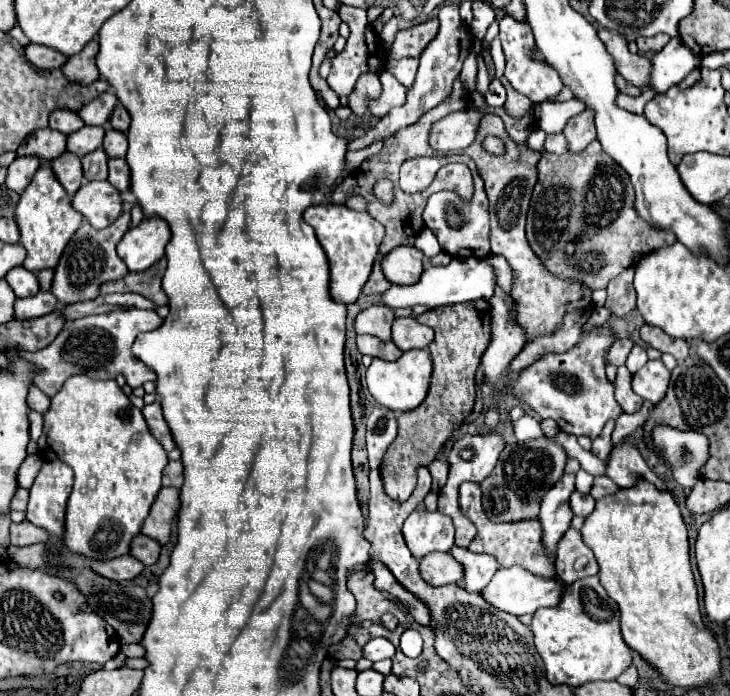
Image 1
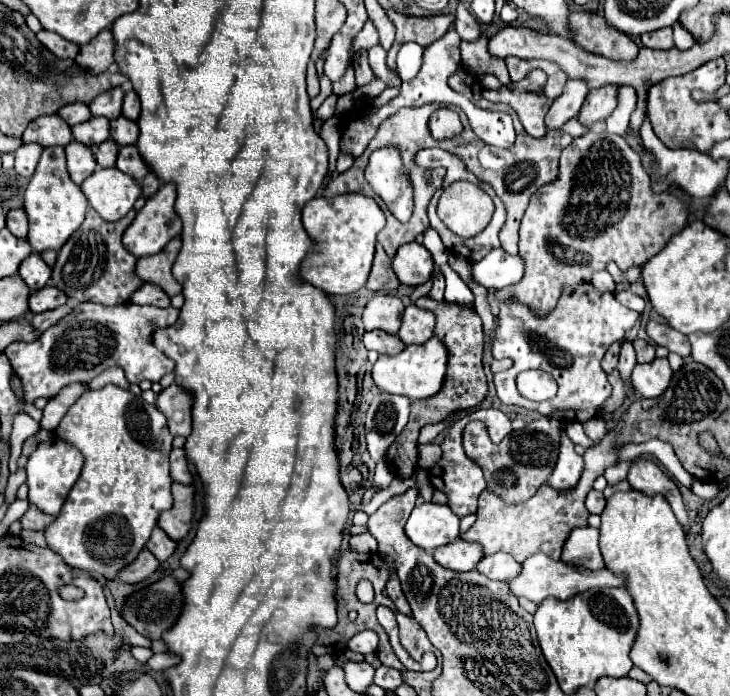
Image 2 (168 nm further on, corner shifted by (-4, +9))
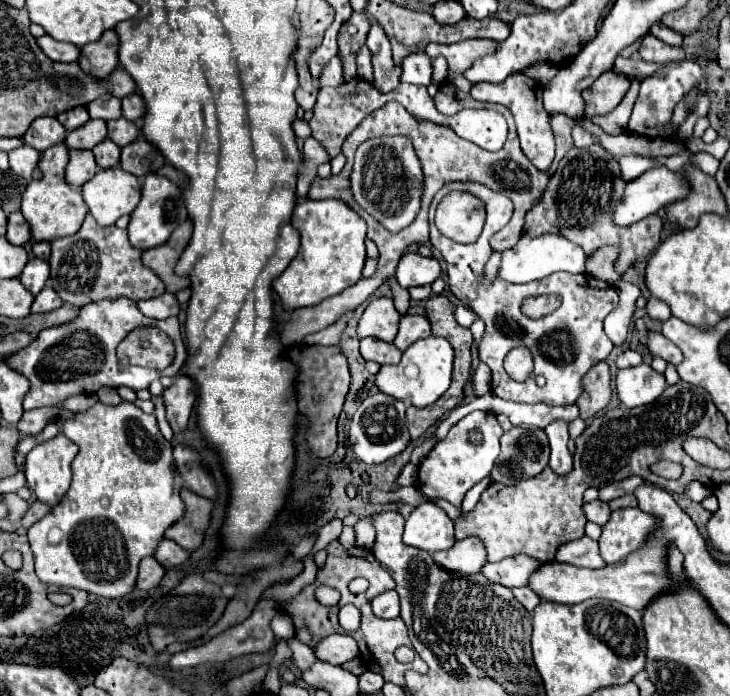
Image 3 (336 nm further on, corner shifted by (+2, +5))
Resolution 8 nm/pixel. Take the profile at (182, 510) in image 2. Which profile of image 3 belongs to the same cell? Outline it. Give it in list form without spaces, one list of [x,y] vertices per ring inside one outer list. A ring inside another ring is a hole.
[[[183,489],[181,497],[187,505],[187,513],[181,521],[177,521],[173,527],[169,527],[169,531],[165,531],[165,537],[175,541],[177,545],[181,545],[187,551],[195,551],[201,547],[205,531],[209,527],[213,503],[201,495],[195,495],[189,489]]]

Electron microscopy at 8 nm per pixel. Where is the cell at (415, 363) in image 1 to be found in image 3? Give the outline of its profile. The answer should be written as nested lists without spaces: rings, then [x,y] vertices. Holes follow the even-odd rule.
[[[431,335],[413,343],[403,353],[401,363],[383,365],[375,377],[375,383],[381,393],[387,393],[407,405],[427,407],[427,405],[433,405],[449,389],[451,371],[453,371],[453,347],[449,345],[447,339]]]

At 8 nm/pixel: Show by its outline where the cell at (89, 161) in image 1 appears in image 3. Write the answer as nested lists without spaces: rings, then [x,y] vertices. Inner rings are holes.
[[[103,139],[99,145],[93,147],[93,155],[95,155],[97,165],[101,169],[109,169],[109,167],[117,167],[119,165],[121,149],[111,139]]]

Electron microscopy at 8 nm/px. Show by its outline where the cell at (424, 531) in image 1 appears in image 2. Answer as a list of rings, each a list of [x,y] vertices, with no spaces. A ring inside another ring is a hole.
[[[421,503],[411,511],[411,517],[407,519],[405,525],[407,537],[421,549],[433,551],[435,547],[453,543],[459,537],[459,517],[447,507],[447,505],[437,505],[437,503]]]

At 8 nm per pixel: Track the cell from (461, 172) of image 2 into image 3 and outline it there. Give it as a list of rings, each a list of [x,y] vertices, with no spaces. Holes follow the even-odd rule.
[[[447,183],[433,199],[429,209],[429,225],[431,225],[431,243],[441,251],[443,259],[447,261],[447,275],[449,275],[449,289],[451,293],[469,309],[473,309],[485,321],[485,335],[479,345],[479,359],[489,365],[493,383],[491,391],[501,399],[517,401],[517,403],[545,403],[545,405],[569,405],[575,403],[577,397],[583,393],[581,379],[583,375],[599,361],[607,359],[613,349],[611,339],[603,331],[603,319],[617,307],[617,291],[611,283],[597,281],[591,275],[571,275],[571,273],[553,273],[541,281],[513,285],[505,281],[493,281],[489,287],[483,283],[483,269],[489,261],[493,249],[489,247],[489,233],[481,233],[481,237],[471,245],[455,243],[443,237],[435,223],[435,207],[443,195],[455,189],[473,189],[473,183]],[[559,293],[563,297],[561,307],[555,309],[551,315],[541,319],[531,319],[521,313],[521,301],[529,295],[549,295]],[[527,345],[535,359],[535,369],[531,377],[525,381],[513,381],[507,377],[503,369],[505,355],[517,347]],[[535,375],[543,375],[547,379],[547,387],[541,389],[535,385]]]

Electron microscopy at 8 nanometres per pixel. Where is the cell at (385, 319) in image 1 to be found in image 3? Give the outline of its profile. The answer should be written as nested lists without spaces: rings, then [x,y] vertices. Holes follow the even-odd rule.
[[[387,297],[373,299],[361,315],[361,321],[357,325],[357,335],[359,339],[375,337],[375,339],[391,343],[397,335],[399,319],[401,315],[393,307],[393,299],[387,299]]]

